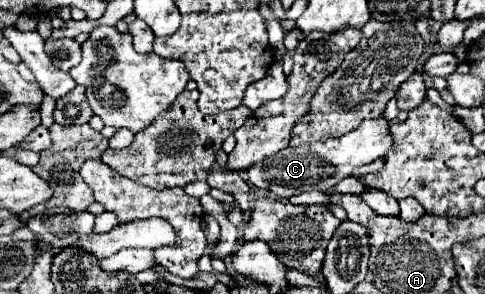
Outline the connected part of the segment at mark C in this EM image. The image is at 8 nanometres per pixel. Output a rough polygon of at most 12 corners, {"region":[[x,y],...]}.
{"region":[[385,115],[253,165],[285,197],[337,185],[393,147]]}

